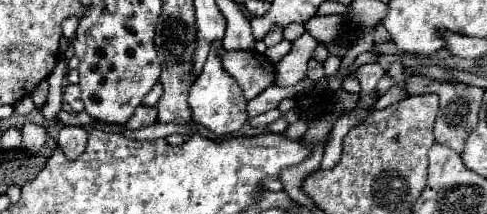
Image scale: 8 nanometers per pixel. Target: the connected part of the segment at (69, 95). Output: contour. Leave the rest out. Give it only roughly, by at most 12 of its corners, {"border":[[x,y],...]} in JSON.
{"border":[[68,85],[64,89],[64,101],[72,111],[84,109],[80,101],[80,87]]}

